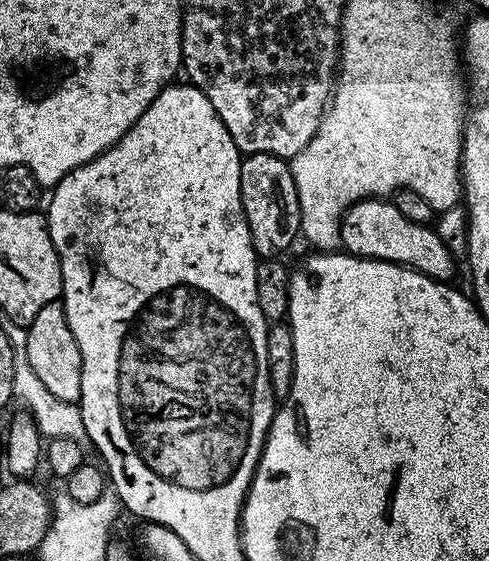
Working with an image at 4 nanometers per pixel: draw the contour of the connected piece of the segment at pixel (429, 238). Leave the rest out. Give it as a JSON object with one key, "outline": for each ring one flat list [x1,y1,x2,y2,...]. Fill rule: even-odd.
{"outline":[[366,199,353,204,341,218,341,245,344,252,355,257,406,265,436,281,448,282,455,264,453,254,443,239,439,239,436,228,411,223,411,219,406,219,389,199]]}

